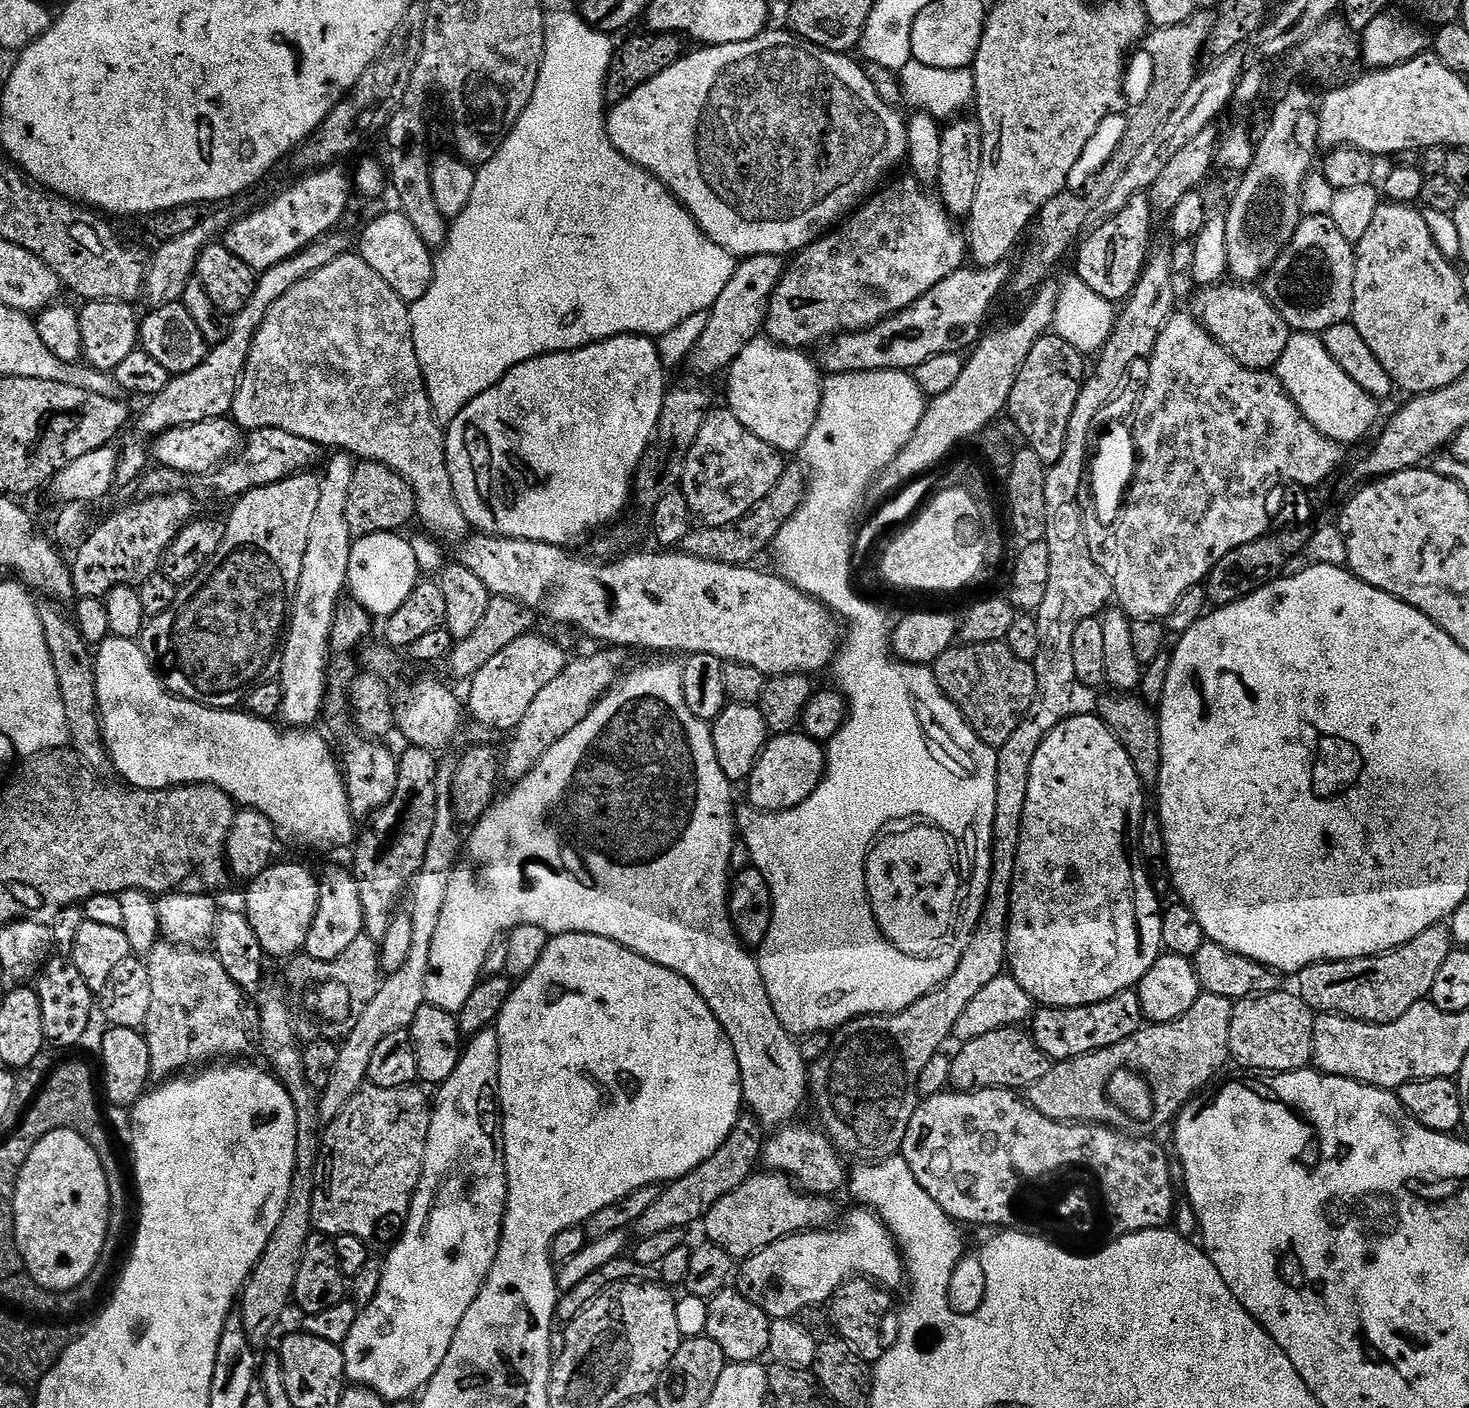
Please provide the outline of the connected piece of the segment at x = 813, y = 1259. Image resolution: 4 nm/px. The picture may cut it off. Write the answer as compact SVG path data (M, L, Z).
M856 1206L856 1209L848 1216L848 1232L832 1232L833 1230L809 1230L807 1232L798 1232L794 1236L785 1236L783 1240L774 1242L770 1245L769 1248L764 1248L760 1252L753 1252L750 1257L750 1263L748 1269L740 1276L740 1284L738 1283L738 1290L746 1298L750 1298L756 1303L761 1310L778 1320L786 1320L792 1317L795 1317L797 1314L795 1312L800 1312L803 1308L808 1308L811 1304L820 1304L823 1302L831 1301L833 1293L836 1292L836 1289L840 1287L841 1283L849 1277L864 1277L871 1278L876 1282L884 1282L884 1279L888 1276L888 1244L890 1248L890 1233L887 1227L885 1227L883 1220L872 1211L871 1208L867 1206Z

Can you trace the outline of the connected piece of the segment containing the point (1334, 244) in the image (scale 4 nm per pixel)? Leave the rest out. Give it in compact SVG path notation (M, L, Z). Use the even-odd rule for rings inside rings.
M1329 214L1305 215L1288 244L1264 273L1262 288L1289 329L1323 334L1330 326L1343 324L1351 317L1355 277L1354 244L1342 236L1334 218Z

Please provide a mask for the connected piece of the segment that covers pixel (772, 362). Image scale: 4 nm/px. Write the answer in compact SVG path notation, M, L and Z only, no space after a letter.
M757 338L748 343L726 372L728 411L736 415L750 434L762 438L762 442L781 454L799 453L803 449L820 409L822 372L815 359L804 355L808 354Z

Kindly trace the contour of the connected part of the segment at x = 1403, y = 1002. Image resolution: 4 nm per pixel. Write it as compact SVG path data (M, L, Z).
M1413 942L1381 956L1325 960L1295 973L1294 980L1296 995L1317 1013L1349 1016L1351 1020L1365 1020L1368 1024L1389 1024L1425 999L1424 948L1420 942Z

